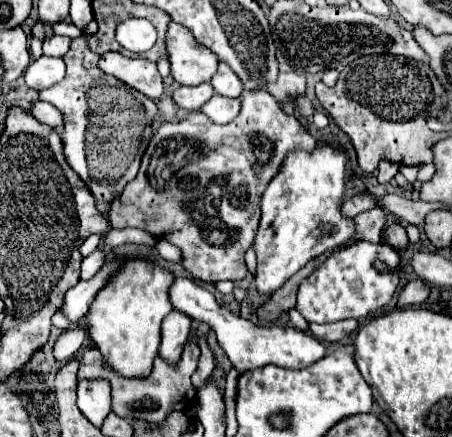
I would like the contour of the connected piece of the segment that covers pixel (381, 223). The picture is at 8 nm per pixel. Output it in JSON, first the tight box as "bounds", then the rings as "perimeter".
{"bounds":[352,207,386,243],"perimeter":[[[374,207],[370,211],[364,211],[364,213],[356,215],[354,221],[356,221],[356,235],[354,235],[352,243],[360,241],[360,239],[378,243],[380,241],[380,233],[386,227],[386,211],[380,209],[380,207]]]}

